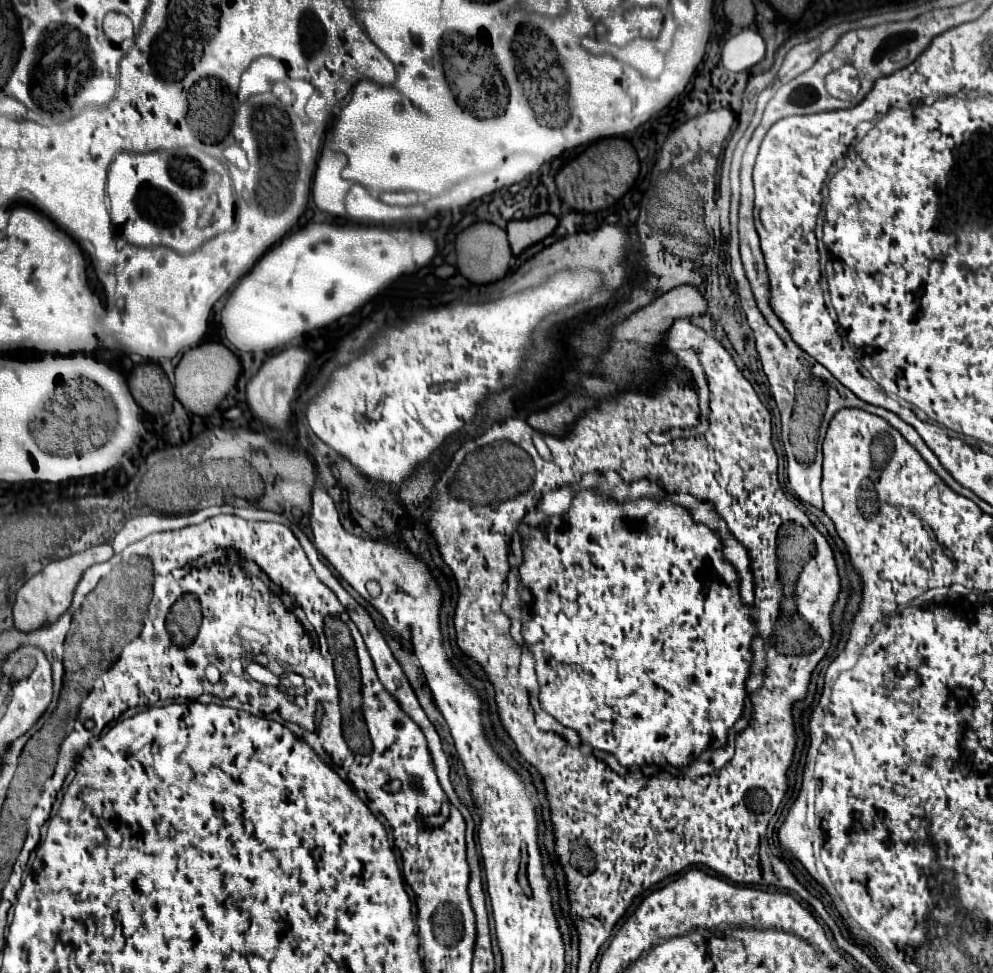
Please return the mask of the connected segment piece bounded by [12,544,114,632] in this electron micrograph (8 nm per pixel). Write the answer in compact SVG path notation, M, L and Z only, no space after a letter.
M98 544L92 546L84 552L78 554L70 554L66 558L54 560L50 562L42 572L38 572L36 576L32 576L16 594L16 602L14 602L14 624L18 630L22 632L34 632L40 630L52 622L56 622L72 604L72 596L74 590L78 586L78 582L82 580L82 574L86 568L98 564L98 562L106 562L112 558L112 546L110 544Z

